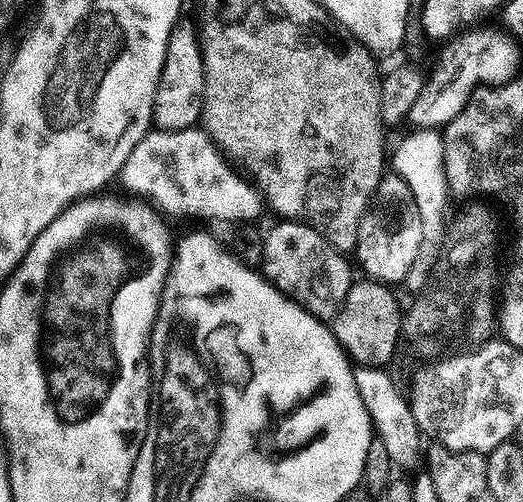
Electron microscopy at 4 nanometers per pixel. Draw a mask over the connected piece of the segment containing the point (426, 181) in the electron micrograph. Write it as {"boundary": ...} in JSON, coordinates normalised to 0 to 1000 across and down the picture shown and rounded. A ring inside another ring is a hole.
{"boundary":[[[788,261],[788,267],[757,297],[757,307],[748,307],[746,329],[753,335],[755,351],[784,373],[788,392],[799,412],[803,450],[807,452],[807,476],[811,486],[803,490],[803,506],[792,516],[776,554],[782,586],[793,588],[816,570],[826,538],[837,510],[837,490],[853,472],[853,432],[849,440],[849,414],[857,408],[860,378],[857,359],[849,347],[849,275],[834,261]]]}

